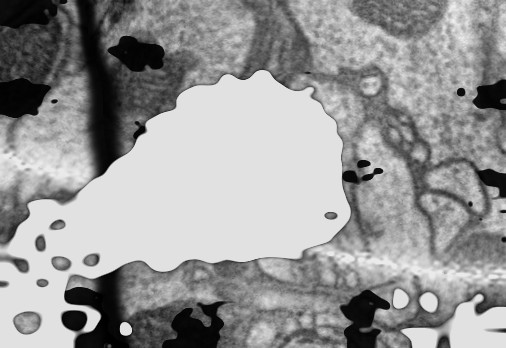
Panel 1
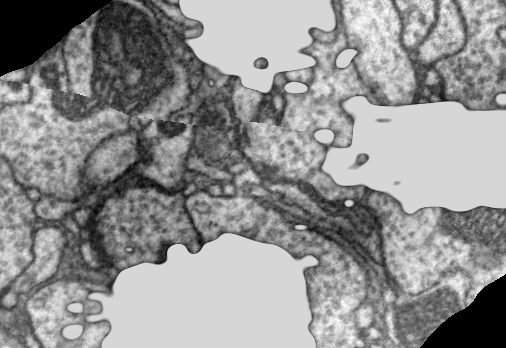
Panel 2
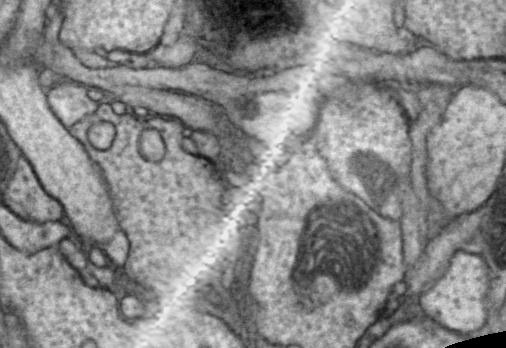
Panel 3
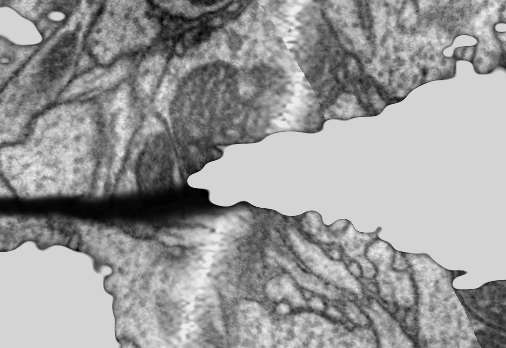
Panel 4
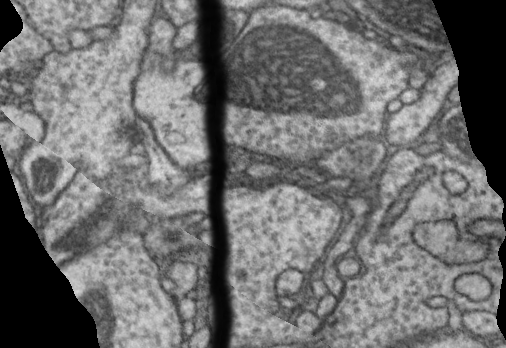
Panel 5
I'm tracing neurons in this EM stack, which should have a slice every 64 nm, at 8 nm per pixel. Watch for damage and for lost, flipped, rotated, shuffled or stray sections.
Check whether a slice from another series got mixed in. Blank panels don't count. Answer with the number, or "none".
none

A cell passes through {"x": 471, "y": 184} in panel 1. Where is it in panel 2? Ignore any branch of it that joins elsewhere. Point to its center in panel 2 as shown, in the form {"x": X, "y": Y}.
{"x": 448, "y": 34}

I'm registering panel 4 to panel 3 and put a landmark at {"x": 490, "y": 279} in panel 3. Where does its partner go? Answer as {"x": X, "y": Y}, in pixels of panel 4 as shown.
{"x": 87, "y": 25}

